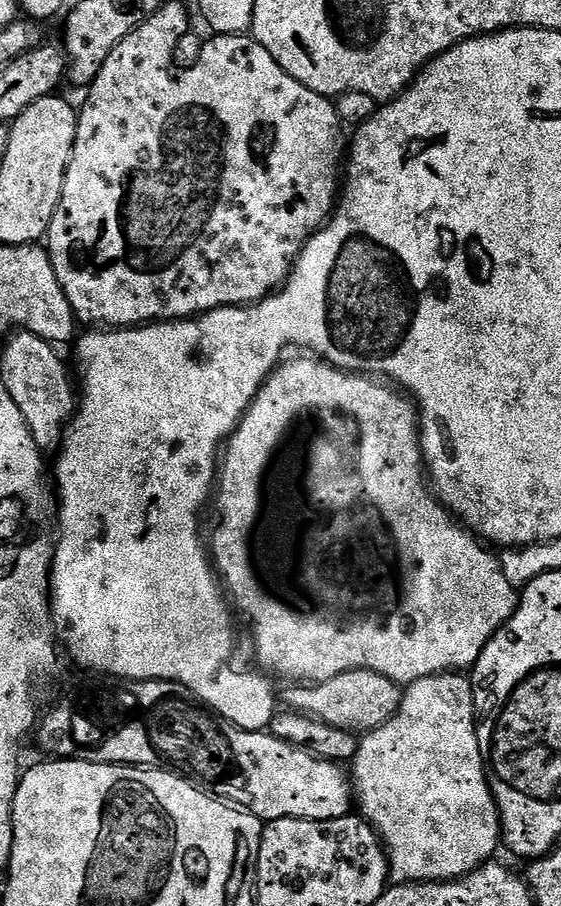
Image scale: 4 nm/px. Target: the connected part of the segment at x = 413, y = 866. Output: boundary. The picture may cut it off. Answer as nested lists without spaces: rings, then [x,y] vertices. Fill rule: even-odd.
[[[455,671],[439,672],[436,676],[418,678],[413,684],[404,688],[404,697],[400,708],[382,726],[372,729],[360,740],[360,748],[350,761],[351,775],[358,785],[358,808],[363,819],[367,820],[380,833],[388,853],[390,876],[396,884],[409,882],[439,882],[441,880],[458,880],[467,876],[475,868],[481,868],[493,859],[496,847],[501,847],[500,811],[496,799],[492,797],[492,787],[488,785],[488,770],[484,755],[480,753],[478,742],[478,717],[476,714],[476,693],[472,691],[472,682],[467,675]]]

